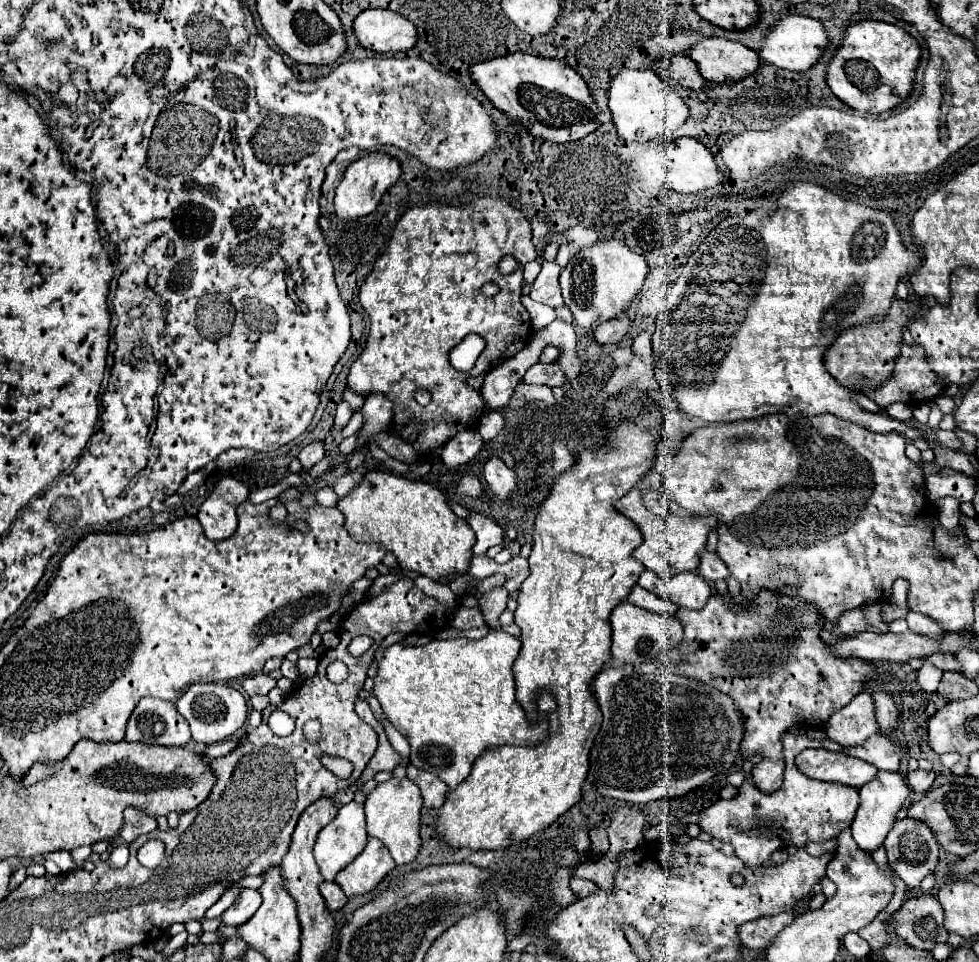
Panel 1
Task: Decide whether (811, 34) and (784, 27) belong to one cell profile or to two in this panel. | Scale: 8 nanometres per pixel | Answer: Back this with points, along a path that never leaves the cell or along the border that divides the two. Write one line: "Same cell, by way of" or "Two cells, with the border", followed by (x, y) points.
Same cell, by way of (797, 35)

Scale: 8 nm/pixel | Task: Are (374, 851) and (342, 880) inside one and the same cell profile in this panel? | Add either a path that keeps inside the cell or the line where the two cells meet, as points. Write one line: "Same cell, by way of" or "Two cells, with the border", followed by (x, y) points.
Same cell, by way of (359, 868)

